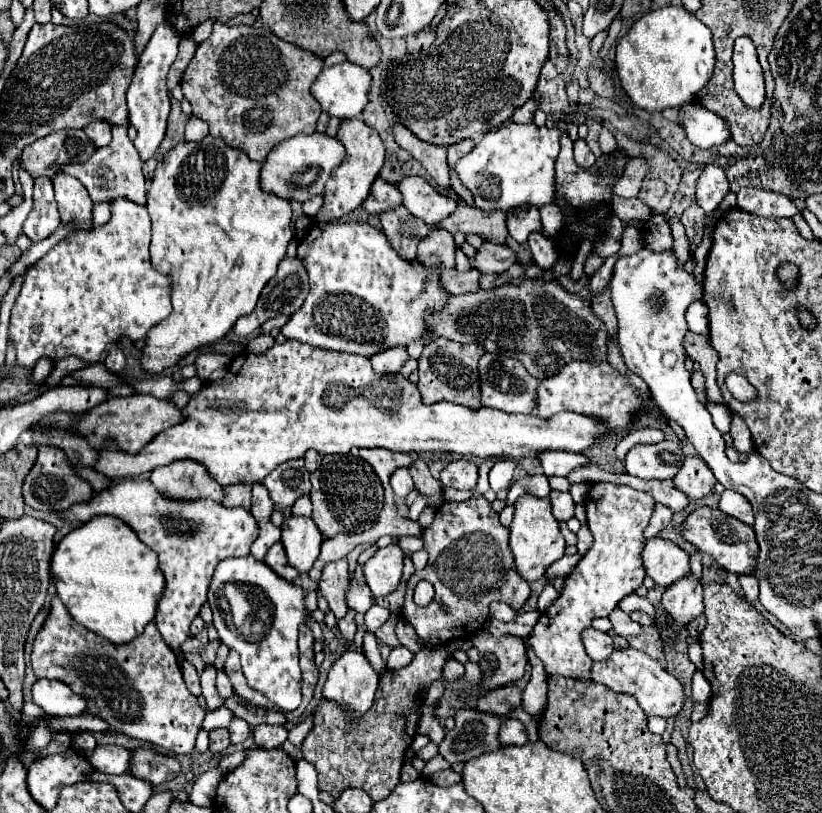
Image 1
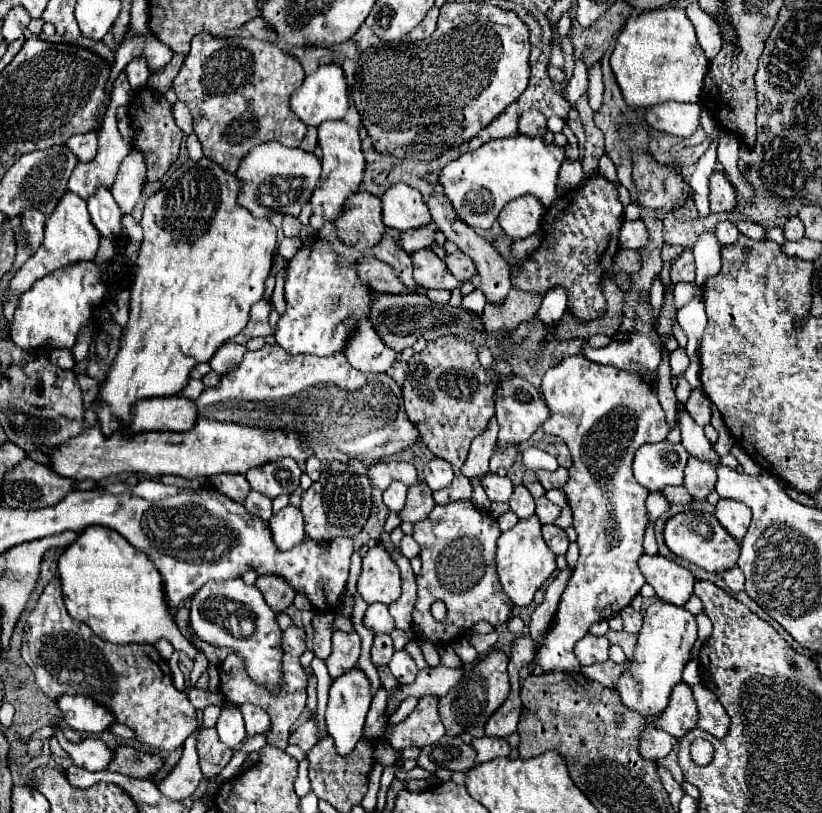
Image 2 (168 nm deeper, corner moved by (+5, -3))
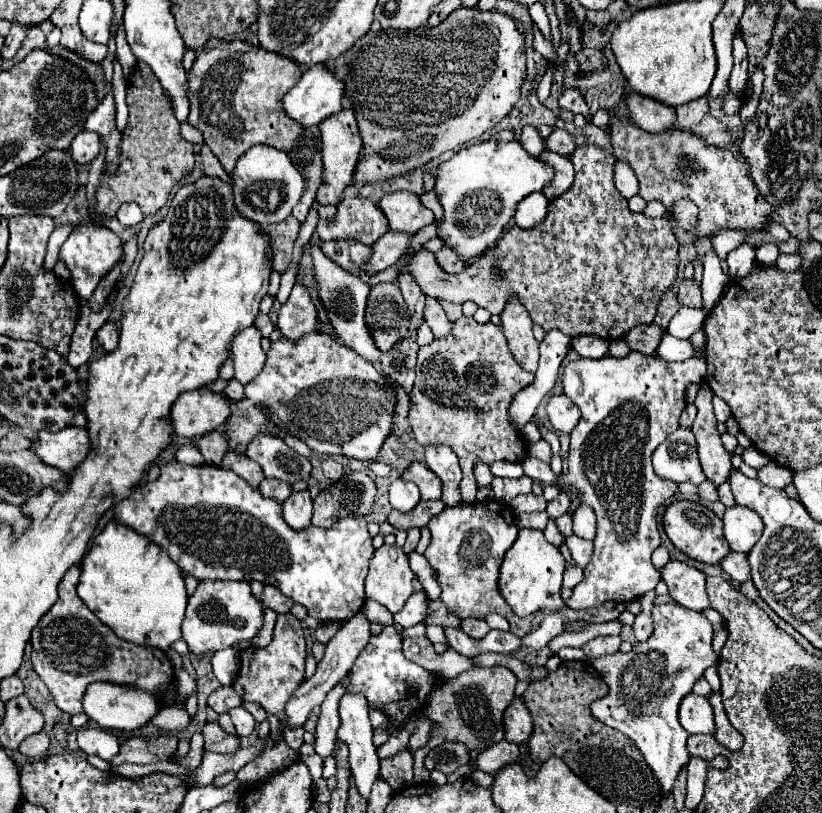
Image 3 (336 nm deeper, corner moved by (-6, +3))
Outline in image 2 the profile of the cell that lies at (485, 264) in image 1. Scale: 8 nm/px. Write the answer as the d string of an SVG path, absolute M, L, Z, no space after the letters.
M454 252L446 256L446 268L452 276L456 276L460 282L470 280L476 272L474 272L474 262L470 262L470 258L466 258L466 254L462 252Z

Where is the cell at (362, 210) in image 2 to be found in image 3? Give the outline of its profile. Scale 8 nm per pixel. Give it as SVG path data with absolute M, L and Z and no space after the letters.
M363 196L345 198L337 204L333 220L319 220L317 234L321 240L359 240L373 246L385 232L389 222L375 202Z

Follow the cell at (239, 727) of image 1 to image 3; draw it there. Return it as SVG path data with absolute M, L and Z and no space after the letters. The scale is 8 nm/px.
M237 706L237 708L229 710L229 716L231 716L233 724L235 724L237 736L251 736L253 734L253 730L255 730L255 718L243 706Z

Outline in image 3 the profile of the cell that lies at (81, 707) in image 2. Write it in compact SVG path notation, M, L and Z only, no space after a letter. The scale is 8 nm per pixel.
M93 682L89 684L83 696L83 712L93 720L97 726L107 730L137 730L147 724L159 710L159 700L149 692L143 692L133 686L119 686L109 682Z

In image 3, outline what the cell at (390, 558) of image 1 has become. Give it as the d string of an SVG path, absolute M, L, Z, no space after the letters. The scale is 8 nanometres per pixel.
M383 544L369 562L365 596L397 614L413 594L413 580L415 574L409 568L407 554L399 546Z

